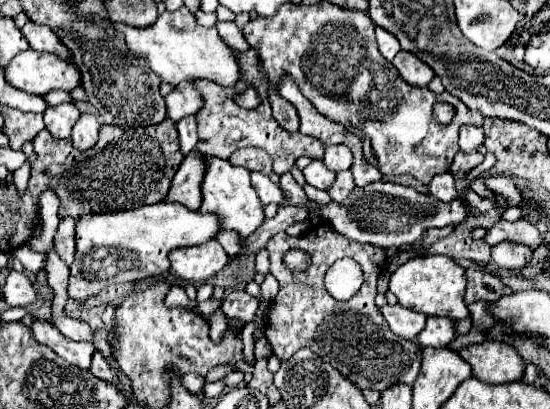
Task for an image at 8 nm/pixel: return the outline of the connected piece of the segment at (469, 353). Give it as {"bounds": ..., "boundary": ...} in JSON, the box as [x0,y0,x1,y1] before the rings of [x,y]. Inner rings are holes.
{"bounds":[459,340,525,384],"boundary":[[[485,340],[465,346],[459,356],[471,364],[473,376],[485,384],[505,384],[523,378],[525,360],[509,344]]]}

